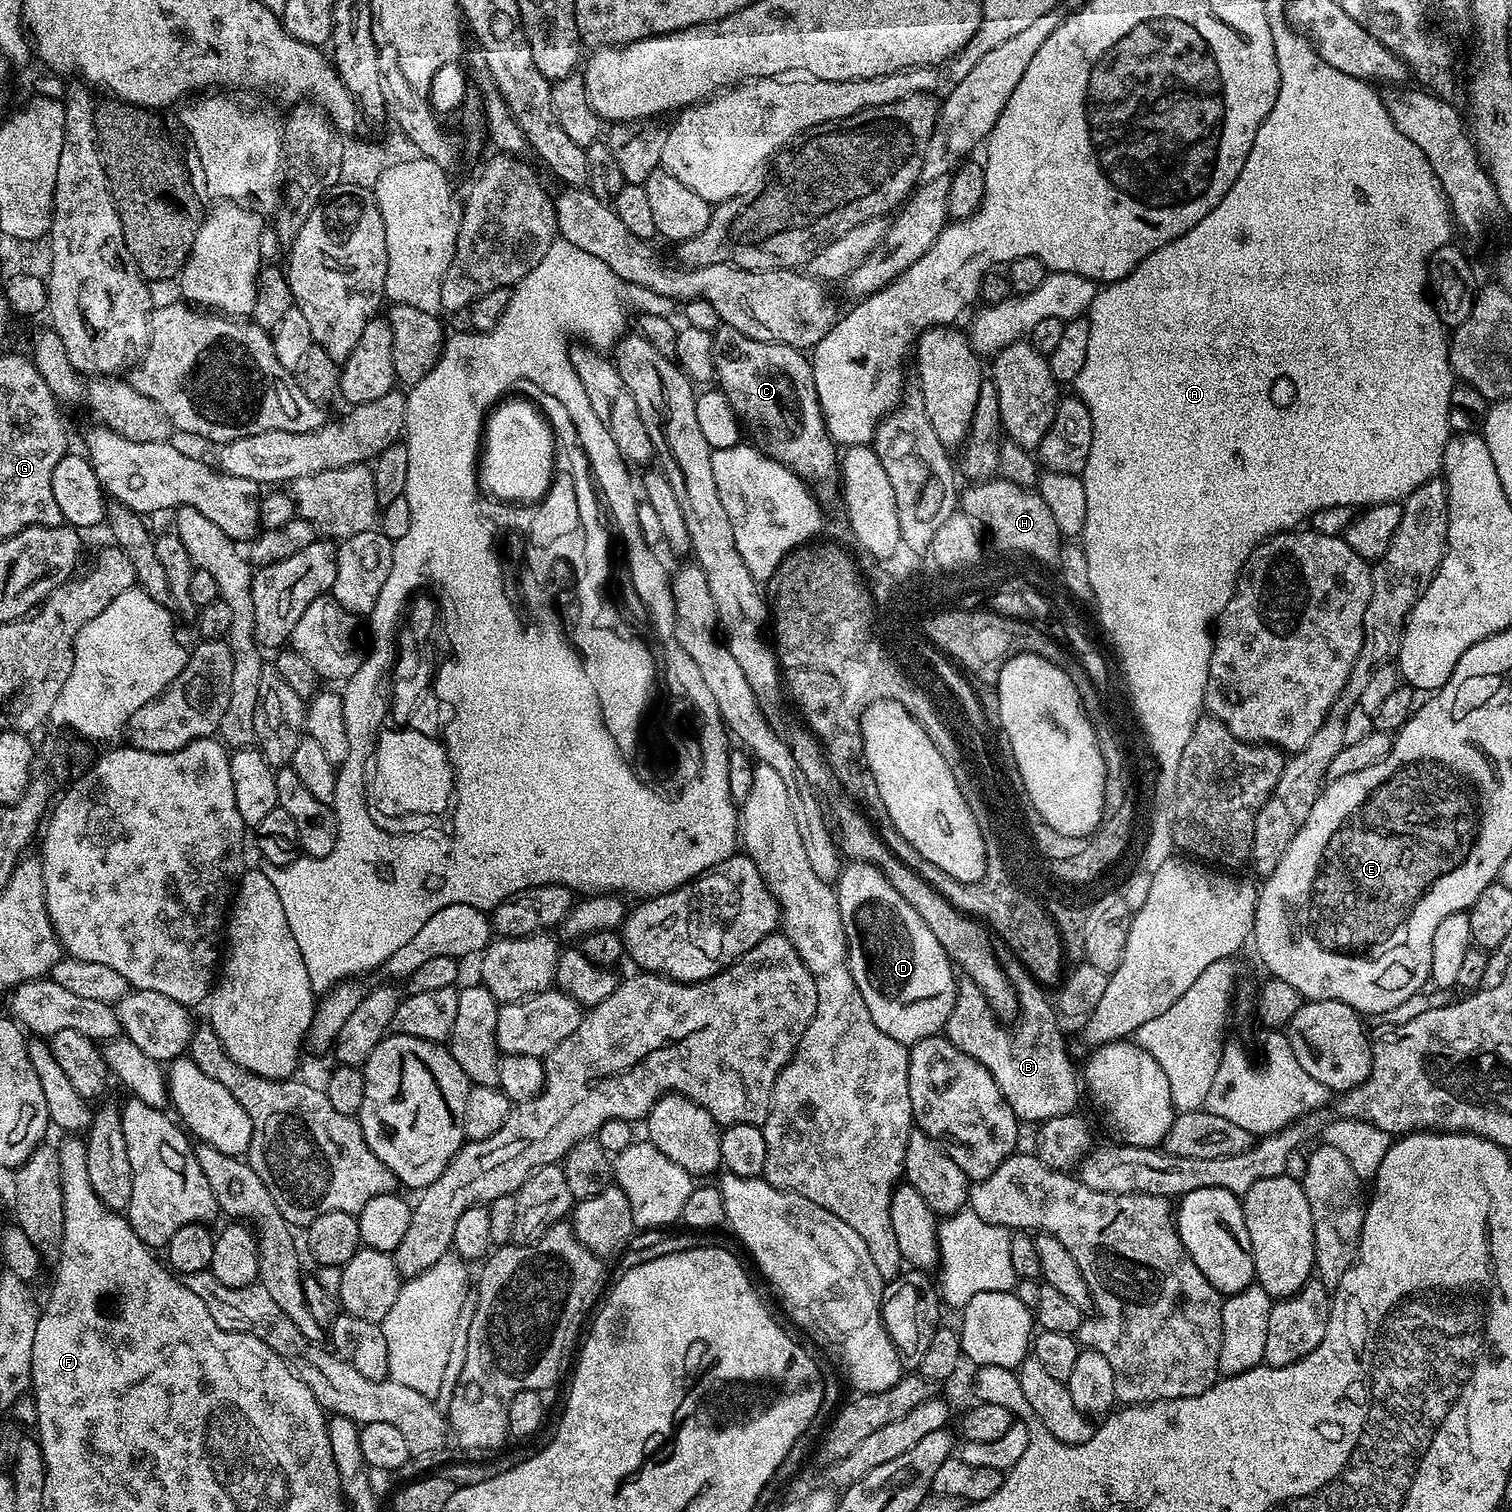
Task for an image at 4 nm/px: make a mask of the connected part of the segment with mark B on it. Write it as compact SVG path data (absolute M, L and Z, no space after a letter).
M1005 955L1002 963L1020 1003L1017 1028L1007 1032L1004 1029L1007 1027L994 1015L988 999L981 994L978 986L964 978L957 983L956 1001L950 1010L950 1018L944 1023L943 1035L958 1046L962 1054L970 1054L970 1058L982 1062L982 1066L990 1070L994 1082L998 1082L998 1090L1002 1090L1006 1102L1010 1102L1010 1110L1014 1110L1017 1120L1043 1122L1073 1115L1077 1111L1082 1084L1079 1079L1076 1081L1076 1068L1072 1065L1068 1044L1056 1025L1057 1009L1051 999L1048 1001L1044 993L1047 991L1013 955Z

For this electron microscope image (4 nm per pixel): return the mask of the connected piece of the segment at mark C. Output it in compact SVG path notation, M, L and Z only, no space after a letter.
M721 324L712 333L712 357L716 371L715 383L719 391L724 393L728 404L736 411L737 417L744 422L749 420L756 428L764 428L768 435L767 455L801 476L809 485L817 486L816 484L824 484L827 480L837 479L838 448L824 425L824 415L814 390L811 359L801 349L785 344L767 344L742 334L742 330Z

